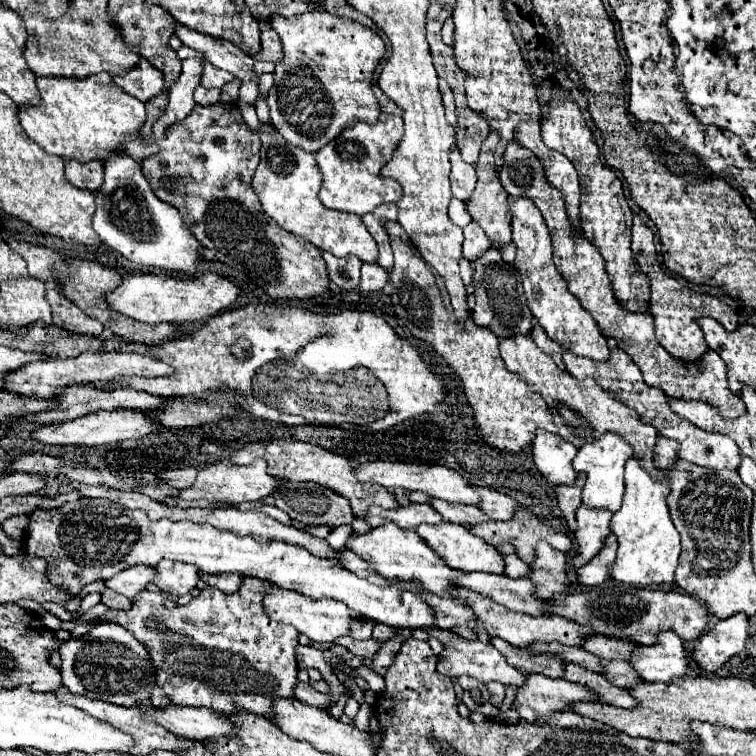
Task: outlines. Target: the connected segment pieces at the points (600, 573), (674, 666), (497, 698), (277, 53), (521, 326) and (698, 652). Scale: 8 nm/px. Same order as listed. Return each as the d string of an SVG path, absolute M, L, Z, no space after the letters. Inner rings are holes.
M610 534L598 556L594 556L586 566L578 568L578 582L586 586L596 586L610 580L610 568L612 562L616 560L616 550L618 550L618 538Z
M662 632L656 644L640 646L630 662L646 682L670 684L676 676L684 678L690 672L690 652L674 632Z
M490 682L486 689L491 696L491 703L494 706L500 705L505 697L505 686L499 682Z
M264 28L262 30L262 48L258 54L254 54L254 60L270 60L276 62L282 56L282 44L276 38L276 32L272 32L272 28Z
M488 248L478 260L472 262L474 272L474 296L476 306L472 310L472 318L478 326L490 328L496 336L512 336L510 332L528 334L532 330L532 314L526 304L526 296L520 284L520 272L512 264L506 264L496 248Z
M734 614L726 620L720 620L714 628L702 634L694 642L694 660L704 670L718 670L724 662L744 650L748 640L748 616Z

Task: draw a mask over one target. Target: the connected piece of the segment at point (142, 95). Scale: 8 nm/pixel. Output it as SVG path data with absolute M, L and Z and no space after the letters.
M140 58L136 68L124 72L124 74L116 74L112 80L130 96L138 98L140 102L150 100L152 96L164 92L164 74L154 68L146 58Z

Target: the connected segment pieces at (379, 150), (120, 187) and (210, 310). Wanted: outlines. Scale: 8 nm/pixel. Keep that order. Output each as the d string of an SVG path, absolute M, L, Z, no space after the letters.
M380 114L376 124L356 122L352 128L344 130L332 142L328 142L322 150L316 152L316 162L322 172L322 188L320 202L326 208L340 212L366 214L384 202L396 202L402 196L402 188L396 180L384 178L380 174L382 166L392 160L392 154L398 148L398 140L404 136L404 124L400 116Z
M112 152L104 160L104 182L96 192L94 232L106 246L140 266L194 274L200 260L200 242L186 230L178 210L154 196L140 164L124 152Z
M140 272L124 278L124 282L114 292L110 292L106 300L114 310L144 324L160 324L160 322L198 324L224 312L238 300L238 296L240 288L216 272L204 272L198 278L178 278L168 274Z

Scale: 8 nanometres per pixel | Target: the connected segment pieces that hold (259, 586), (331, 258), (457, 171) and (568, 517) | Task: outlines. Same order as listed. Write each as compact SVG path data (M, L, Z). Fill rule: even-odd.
M244 578L236 594L224 594L218 588L206 588L186 606L166 608L160 594L140 592L132 602L134 606L126 612L108 610L100 620L116 622L128 628L150 652L156 664L156 682L166 692L166 696L176 706L204 706L216 708L218 712L236 714L246 710L256 716L264 716L274 722L272 700L294 698L294 688L298 684L298 662L296 648L298 636L296 628L272 620L264 610L264 596L270 592L272 584L260 578Z
M322 252L322 258L326 262L328 276L336 286L340 286L344 290L358 288L358 284L360 284L360 266L362 266L358 256L338 258L330 252Z
M458 150L450 152L450 162L452 162L452 172L450 172L450 182L452 182L452 194L458 200L468 202L474 194L476 188L476 172L470 164L466 164L460 158Z
M578 474L574 486L556 486L558 496L558 508L562 510L562 518L566 520L570 530L576 530L576 508L582 504L582 488L584 488L584 476Z

